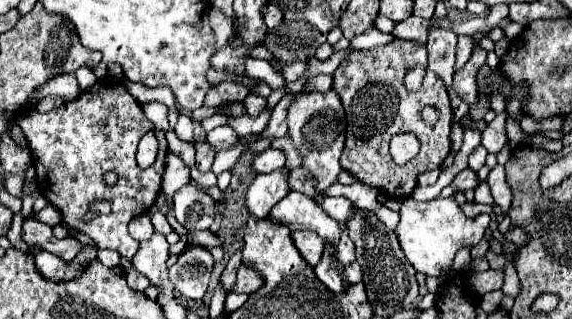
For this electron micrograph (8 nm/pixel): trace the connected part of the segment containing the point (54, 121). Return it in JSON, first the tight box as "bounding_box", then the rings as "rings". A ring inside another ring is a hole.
{"bounding_box":[17,76,167,260],"rings":[[[111,76],[99,78],[99,82],[91,90],[85,90],[77,100],[65,102],[47,114],[39,114],[35,108],[21,112],[21,116],[17,116],[17,124],[29,140],[33,166],[37,170],[37,186],[41,194],[61,210],[63,222],[73,230],[85,232],[101,250],[115,250],[123,258],[131,260],[139,242],[129,236],[127,224],[133,216],[147,212],[161,190],[167,156],[165,132],[157,130],[145,118],[139,102],[125,90],[119,78]],[[149,130],[153,130],[159,140],[159,154],[157,160],[143,170],[135,162],[135,152],[139,140]],[[111,170],[119,176],[115,186],[109,186],[103,180],[105,172]],[[101,200],[111,204],[111,214],[97,214],[87,222],[85,214],[89,212],[89,202]]]}

